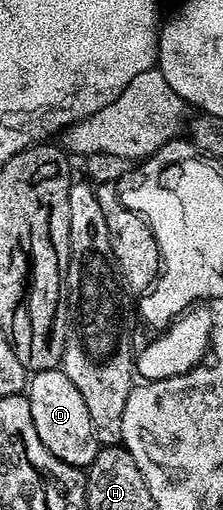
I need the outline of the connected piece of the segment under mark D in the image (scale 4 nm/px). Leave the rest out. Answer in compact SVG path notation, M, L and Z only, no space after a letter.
M61 368L45 369L33 374L28 381L28 396L32 423L36 423L36 435L40 435L40 443L69 465L89 467L92 459L96 459L99 451L98 440L92 431L92 419L88 419L88 407L84 404L84 395L76 391L76 383L68 379Z

